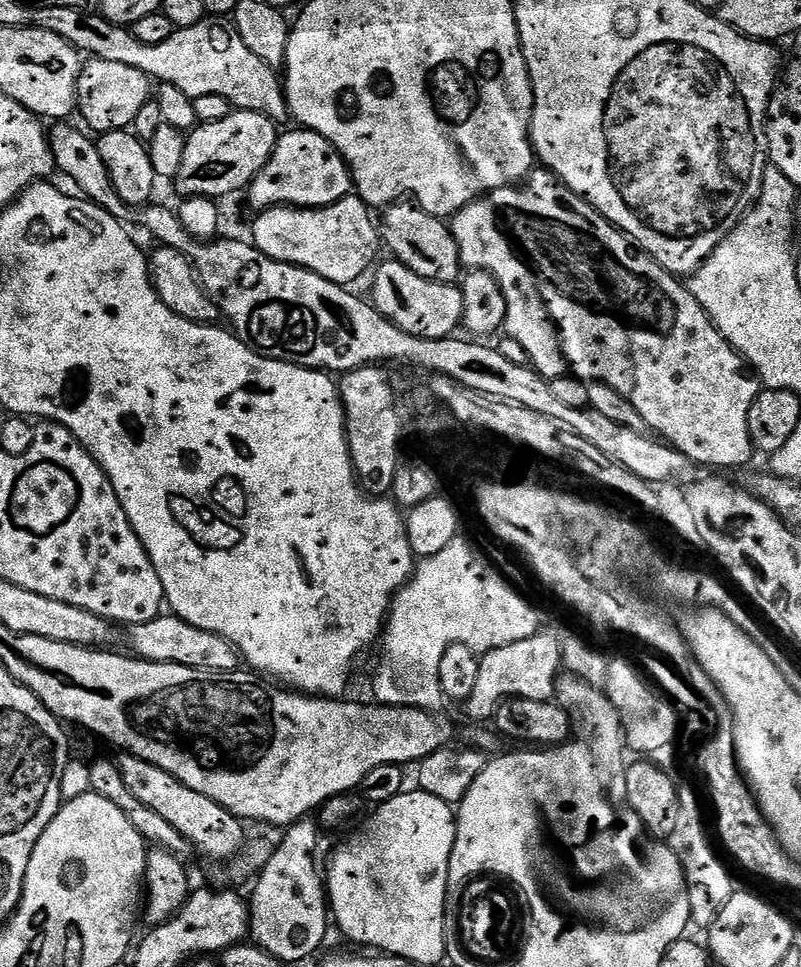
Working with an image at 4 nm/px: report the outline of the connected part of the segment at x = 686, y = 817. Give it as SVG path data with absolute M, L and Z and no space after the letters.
M686 786L680 788L678 826L674 834L670 834L666 843L672 853L679 858L684 871L684 883L688 885L692 924L700 927L701 930L707 930L711 928L714 918L718 918L722 906L730 902L734 885L732 885L732 876L728 873L727 866L720 861L721 853L719 851L716 853L712 849L711 842L708 841L708 832L704 829L704 816L700 813L700 804L696 801L695 794Z

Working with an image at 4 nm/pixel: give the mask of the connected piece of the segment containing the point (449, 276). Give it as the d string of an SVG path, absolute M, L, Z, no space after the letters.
M397 202L389 204L383 209L384 224L382 222L382 244L385 249L392 251L391 255L400 263L405 264L414 274L427 280L442 282L443 284L456 284L462 276L460 251L458 242L454 238L451 227L441 217L422 210L415 202Z

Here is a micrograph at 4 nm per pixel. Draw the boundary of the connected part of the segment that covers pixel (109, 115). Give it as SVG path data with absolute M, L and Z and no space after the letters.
M95 58L89 59L83 65L80 74L80 87L78 89L79 115L84 115L85 122L89 124L87 127L96 134L131 129L136 123L138 112L142 110L142 106L149 103L150 88L148 92L148 84L150 85L149 76L142 74L142 70L134 70L134 66L126 66L122 62L106 62Z

